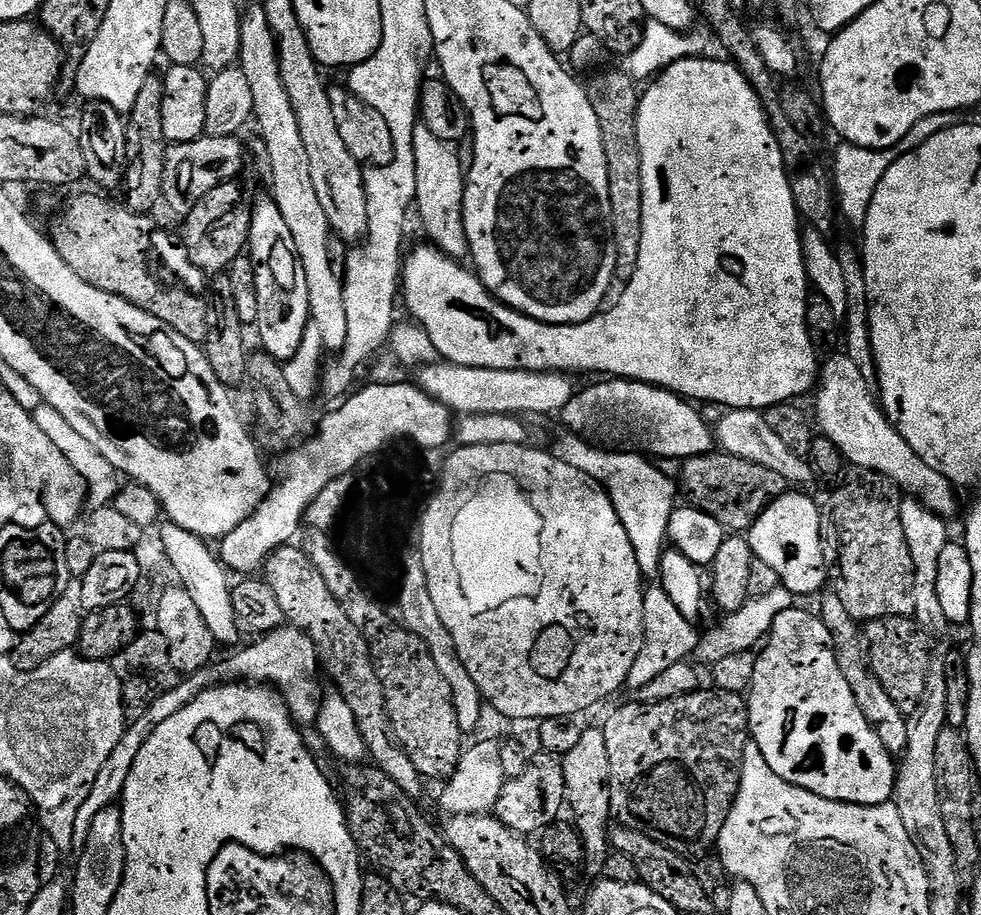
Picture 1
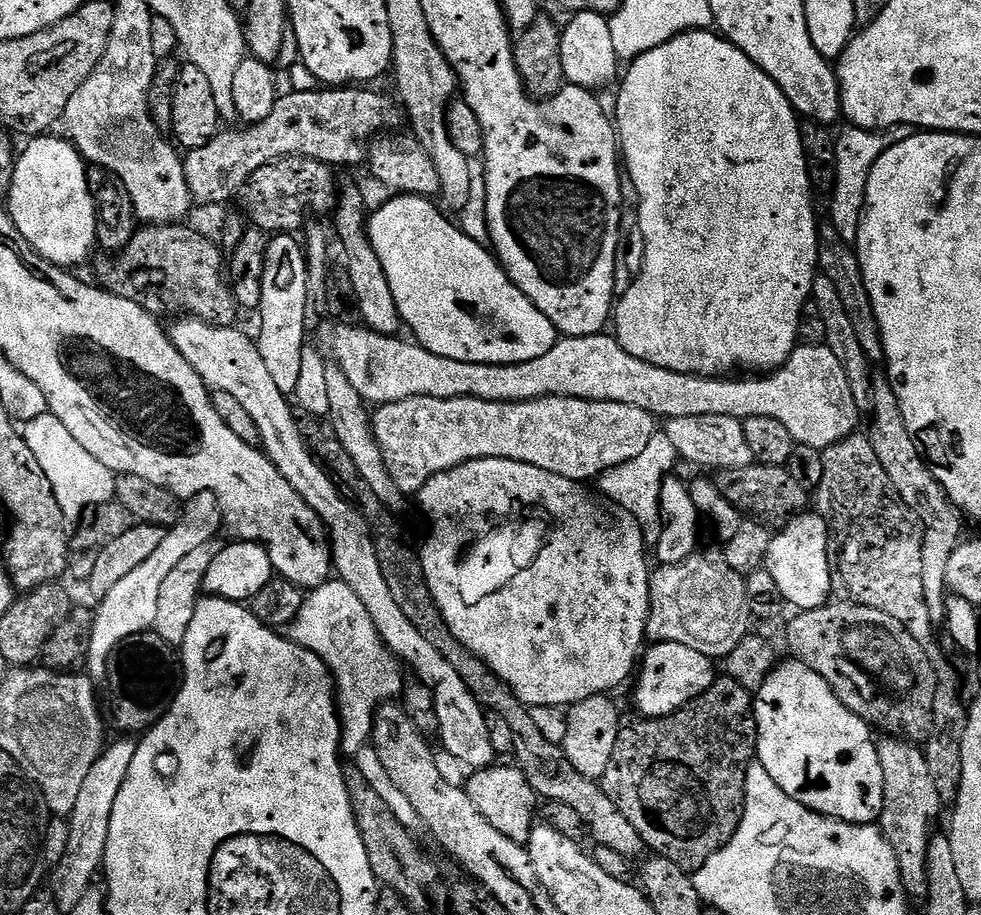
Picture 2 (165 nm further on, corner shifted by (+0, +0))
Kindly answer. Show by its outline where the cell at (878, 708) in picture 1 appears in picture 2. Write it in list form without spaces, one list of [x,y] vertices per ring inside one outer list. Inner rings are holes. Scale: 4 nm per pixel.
[[[884,738],[876,746],[878,762],[882,766],[884,805],[878,827],[884,833],[900,863],[900,877],[909,897],[927,897],[928,894],[928,843],[934,829],[932,823],[942,809],[938,786],[930,778],[930,766],[923,747],[903,738]]]

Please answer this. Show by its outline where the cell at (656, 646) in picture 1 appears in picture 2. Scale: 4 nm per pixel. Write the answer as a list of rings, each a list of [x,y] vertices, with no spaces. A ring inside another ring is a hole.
[[[697,550],[693,556],[686,558],[686,562],[665,564],[657,569],[648,578],[650,610],[646,636],[649,641],[657,644],[678,642],[707,656],[723,658],[730,654],[730,650],[734,650],[734,646],[738,646],[738,642],[742,642],[744,636],[749,635],[751,628],[748,627],[754,624],[754,617],[746,598],[746,579],[728,565],[723,551]]]

